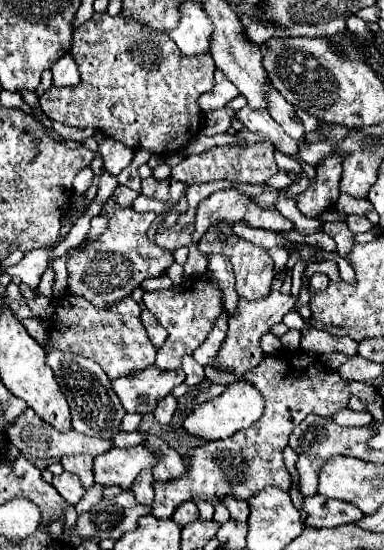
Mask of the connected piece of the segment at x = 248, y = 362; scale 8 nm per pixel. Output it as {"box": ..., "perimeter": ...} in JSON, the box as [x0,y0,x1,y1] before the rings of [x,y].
{"box":[218,291,296,375],"perimeter":[[[280,291],[268,293],[268,297],[260,301],[244,301],[244,298],[238,299],[238,313],[228,319],[228,335],[224,339],[224,345],[218,353],[218,369],[230,367],[236,375],[244,375],[246,371],[254,369],[262,361],[262,349],[260,349],[260,337],[270,331],[272,325],[280,323],[282,317],[292,311],[296,303],[296,297],[292,295],[282,295]]]}

